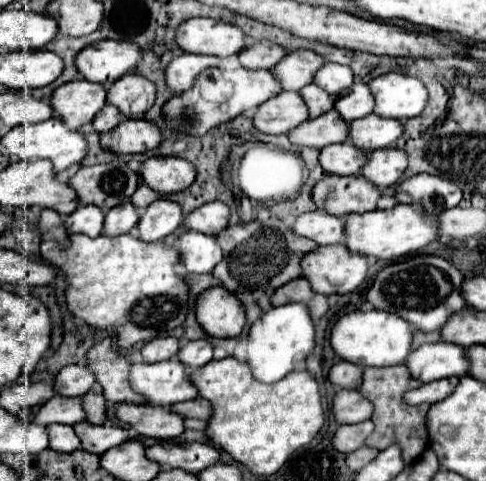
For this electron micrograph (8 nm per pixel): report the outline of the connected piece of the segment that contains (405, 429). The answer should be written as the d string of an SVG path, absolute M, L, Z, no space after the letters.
M396 365L396 367L364 367L364 381L360 387L360 393L374 403L374 415L372 421L376 425L374 433L366 439L368 447L376 449L386 449L392 443L398 443L402 447L402 457L410 465L414 463L424 449L428 447L428 427L426 427L426 415L430 405L408 405L404 403L404 393L410 389L420 387L422 383L418 379L410 377L410 371L406 365Z

